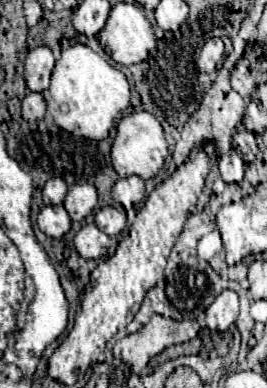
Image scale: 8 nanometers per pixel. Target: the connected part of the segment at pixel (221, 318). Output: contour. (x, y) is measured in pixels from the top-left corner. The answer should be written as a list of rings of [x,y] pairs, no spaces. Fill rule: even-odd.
[[[233,290],[221,292],[207,308],[207,326],[211,330],[227,330],[239,314],[239,296]]]

